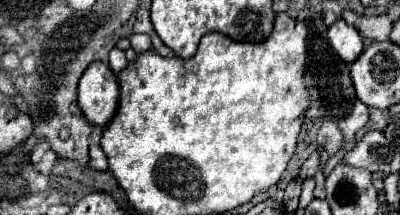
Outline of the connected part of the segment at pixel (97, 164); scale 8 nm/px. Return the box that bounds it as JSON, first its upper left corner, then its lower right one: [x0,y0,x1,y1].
[89,146,107,172]

